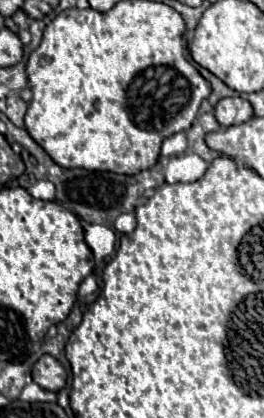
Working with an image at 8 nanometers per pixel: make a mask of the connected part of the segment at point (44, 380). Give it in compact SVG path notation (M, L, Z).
M44 354L44 356L34 364L32 378L34 378L36 384L40 384L42 388L52 390L52 392L58 392L58 390L64 388L64 384L66 384L66 372L64 372L64 368L62 368L60 362L58 362L54 356L50 356L50 354Z

